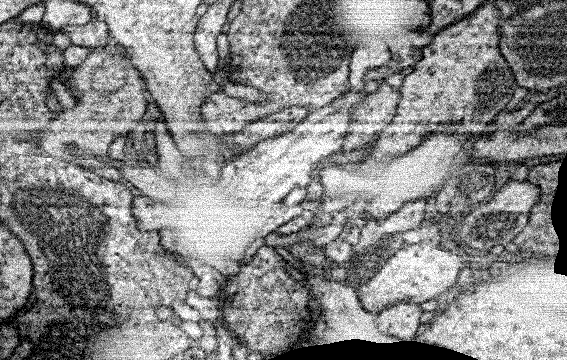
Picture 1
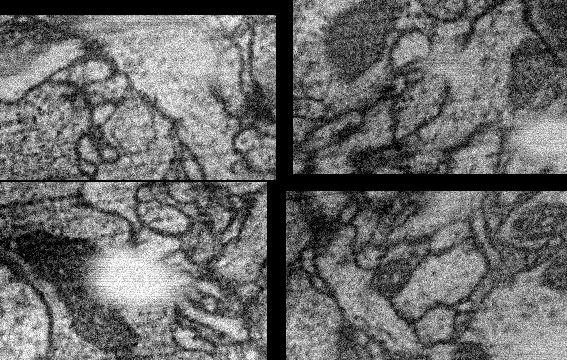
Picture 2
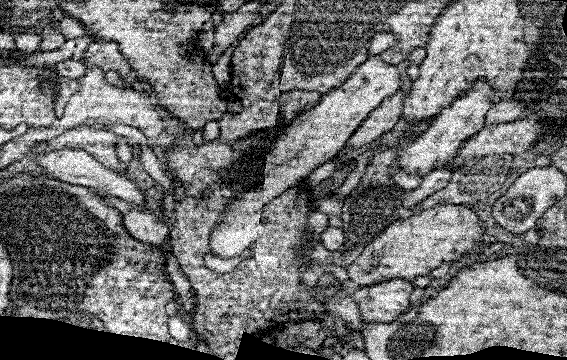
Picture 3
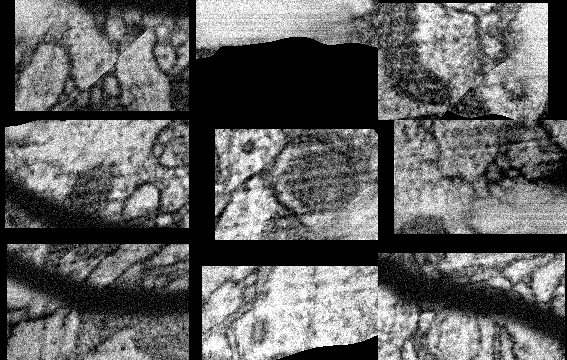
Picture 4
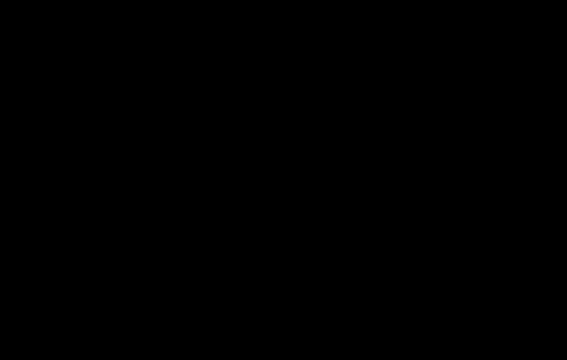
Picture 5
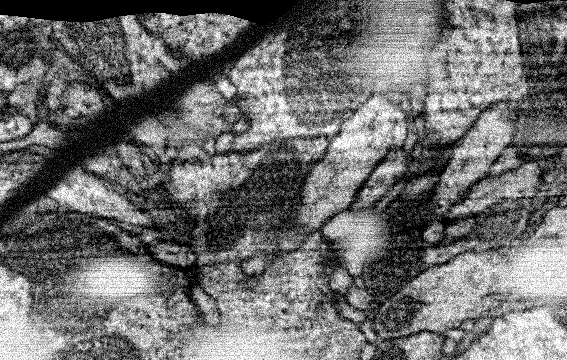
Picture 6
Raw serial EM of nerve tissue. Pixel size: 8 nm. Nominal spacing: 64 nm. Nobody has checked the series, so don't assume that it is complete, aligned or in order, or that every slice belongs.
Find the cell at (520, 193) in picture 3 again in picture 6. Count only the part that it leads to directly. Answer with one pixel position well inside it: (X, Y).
(563, 230)

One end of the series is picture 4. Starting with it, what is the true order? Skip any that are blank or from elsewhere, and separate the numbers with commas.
4, 2, 1, 3, 6

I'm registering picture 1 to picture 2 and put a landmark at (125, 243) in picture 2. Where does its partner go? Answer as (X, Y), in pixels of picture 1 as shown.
(117, 208)

